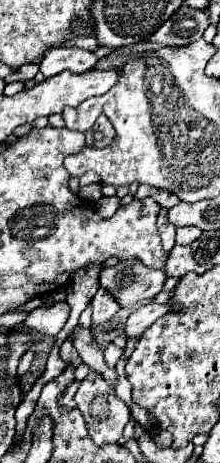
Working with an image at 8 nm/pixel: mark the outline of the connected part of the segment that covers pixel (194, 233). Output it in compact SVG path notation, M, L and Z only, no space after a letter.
M180 227L176 231L176 243L178 245L190 245L192 241L196 241L200 237L200 229L198 227Z

